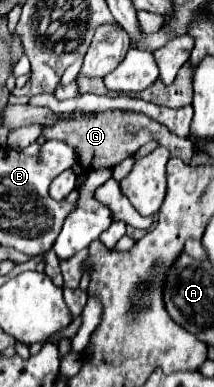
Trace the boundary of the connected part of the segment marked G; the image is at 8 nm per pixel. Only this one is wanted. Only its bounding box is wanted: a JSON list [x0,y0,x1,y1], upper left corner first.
[43,110,193,172]

